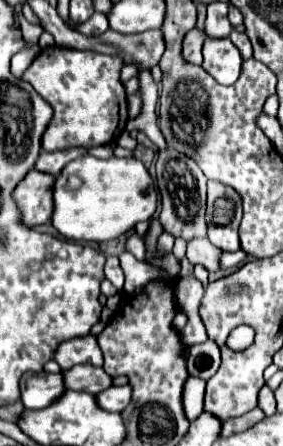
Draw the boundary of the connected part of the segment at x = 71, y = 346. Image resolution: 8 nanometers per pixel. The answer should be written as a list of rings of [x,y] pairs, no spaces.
[[[93,335],[85,337],[73,337],[69,341],[63,341],[55,351],[55,361],[65,371],[79,363],[91,363],[95,367],[103,365],[101,349],[97,347],[97,339]]]

